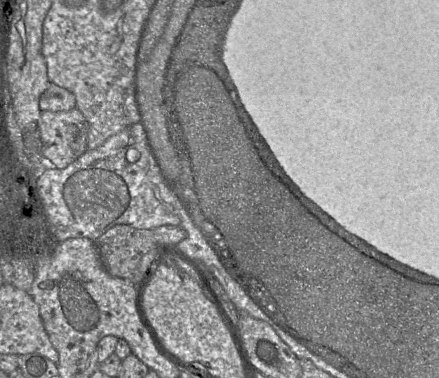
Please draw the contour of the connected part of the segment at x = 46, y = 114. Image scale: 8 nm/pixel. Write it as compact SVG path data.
M77 108L60 112L41 111L38 130L42 142L42 156L49 159L55 169L66 168L88 150L88 123Z

